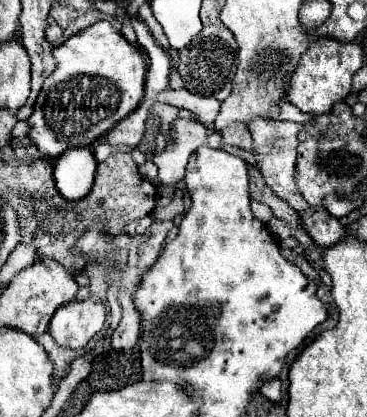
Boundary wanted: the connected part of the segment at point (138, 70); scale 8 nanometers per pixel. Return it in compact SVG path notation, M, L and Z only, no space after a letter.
M100 20L78 34L70 36L64 44L56 46L52 50L52 56L56 60L56 70L46 78L38 104L34 106L32 116L26 120L30 126L28 138L34 140L34 144L42 150L42 154L50 158L58 158L68 148L78 146L90 146L94 140L102 138L118 120L128 116L138 108L138 104L144 98L144 84L146 84L146 72L148 64L140 52L140 48L132 46L108 20Z

